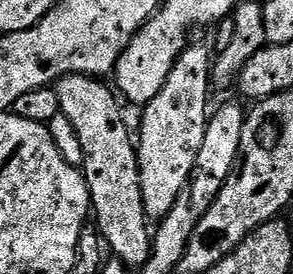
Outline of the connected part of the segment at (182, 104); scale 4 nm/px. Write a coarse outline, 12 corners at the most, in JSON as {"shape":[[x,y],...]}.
{"shape":[[190,43],[144,105],[139,186],[160,222],[209,123],[211,52]]}

